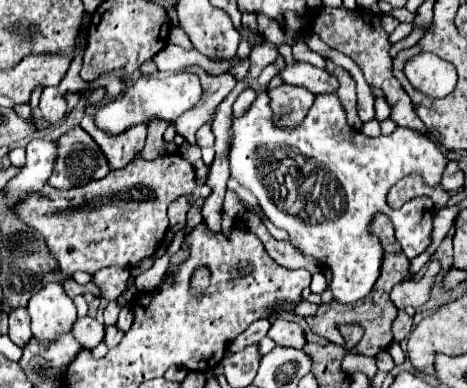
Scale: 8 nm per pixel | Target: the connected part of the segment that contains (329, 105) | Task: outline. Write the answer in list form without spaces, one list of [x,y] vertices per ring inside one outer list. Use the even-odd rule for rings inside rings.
[[[259,91],[257,99],[249,107],[249,111],[235,121],[233,125],[233,137],[231,137],[231,151],[229,151],[229,163],[231,163],[231,177],[239,181],[241,187],[249,189],[263,213],[271,219],[271,223],[279,229],[285,229],[291,237],[291,241],[297,243],[297,249],[305,255],[315,257],[323,267],[327,267],[333,273],[333,279],[329,283],[329,289],[335,297],[335,301],[349,305],[357,299],[363,299],[375,285],[381,269],[381,257],[383,249],[381,243],[369,235],[367,225],[373,217],[373,213],[385,213],[395,227],[395,237],[401,243],[405,255],[409,259],[417,257],[425,251],[425,247],[431,243],[431,229],[433,229],[433,201],[427,196],[419,196],[405,203],[401,209],[391,209],[387,205],[387,193],[393,187],[395,181],[403,177],[403,173],[391,173],[399,171],[399,167],[391,167],[393,161],[393,149],[389,147],[389,153],[385,155],[385,143],[377,143],[377,139],[371,139],[367,135],[361,135],[345,121],[345,109],[341,109],[341,101],[335,93],[315,95],[315,101],[305,115],[303,123],[297,127],[281,129],[273,123],[273,111],[269,105],[267,91]],[[311,191],[311,201],[305,201],[305,195]]]

